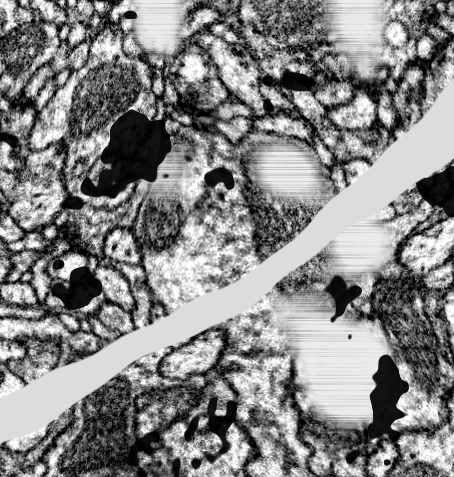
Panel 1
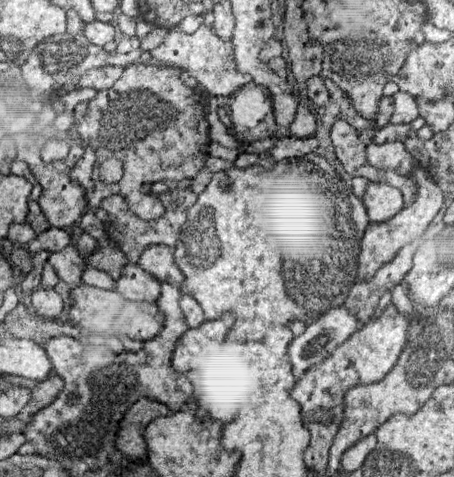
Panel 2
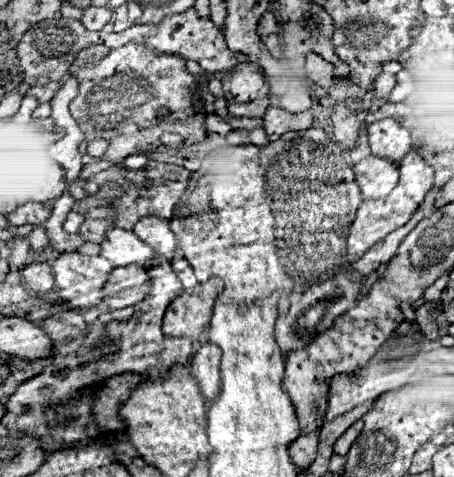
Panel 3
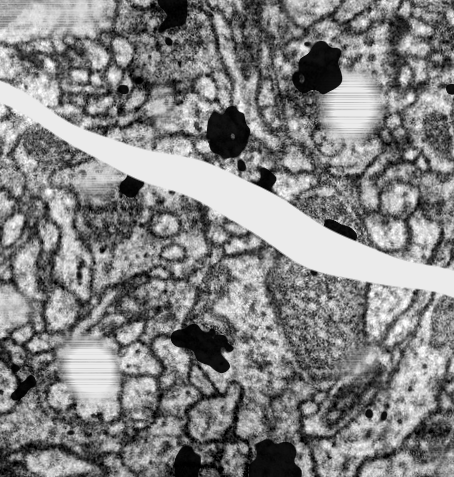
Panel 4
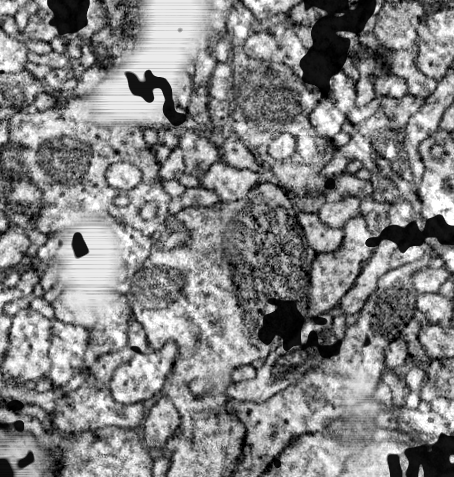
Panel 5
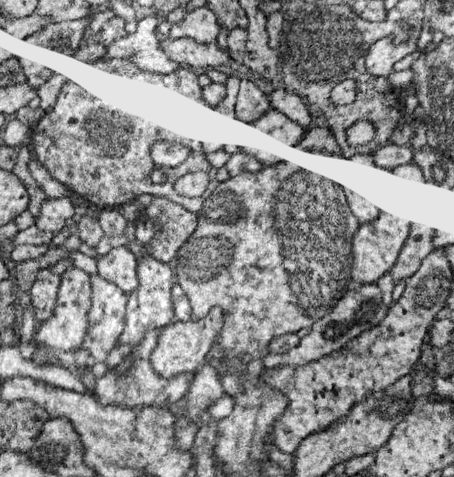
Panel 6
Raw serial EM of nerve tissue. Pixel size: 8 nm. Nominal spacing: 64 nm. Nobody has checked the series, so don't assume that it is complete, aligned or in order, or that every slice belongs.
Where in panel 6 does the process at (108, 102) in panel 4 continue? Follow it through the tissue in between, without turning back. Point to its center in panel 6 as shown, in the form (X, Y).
(115, 28)

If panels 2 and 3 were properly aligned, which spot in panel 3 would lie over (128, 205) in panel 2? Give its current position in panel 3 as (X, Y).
(117, 179)

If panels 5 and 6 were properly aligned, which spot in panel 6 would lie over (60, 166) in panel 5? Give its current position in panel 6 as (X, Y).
(105, 136)

